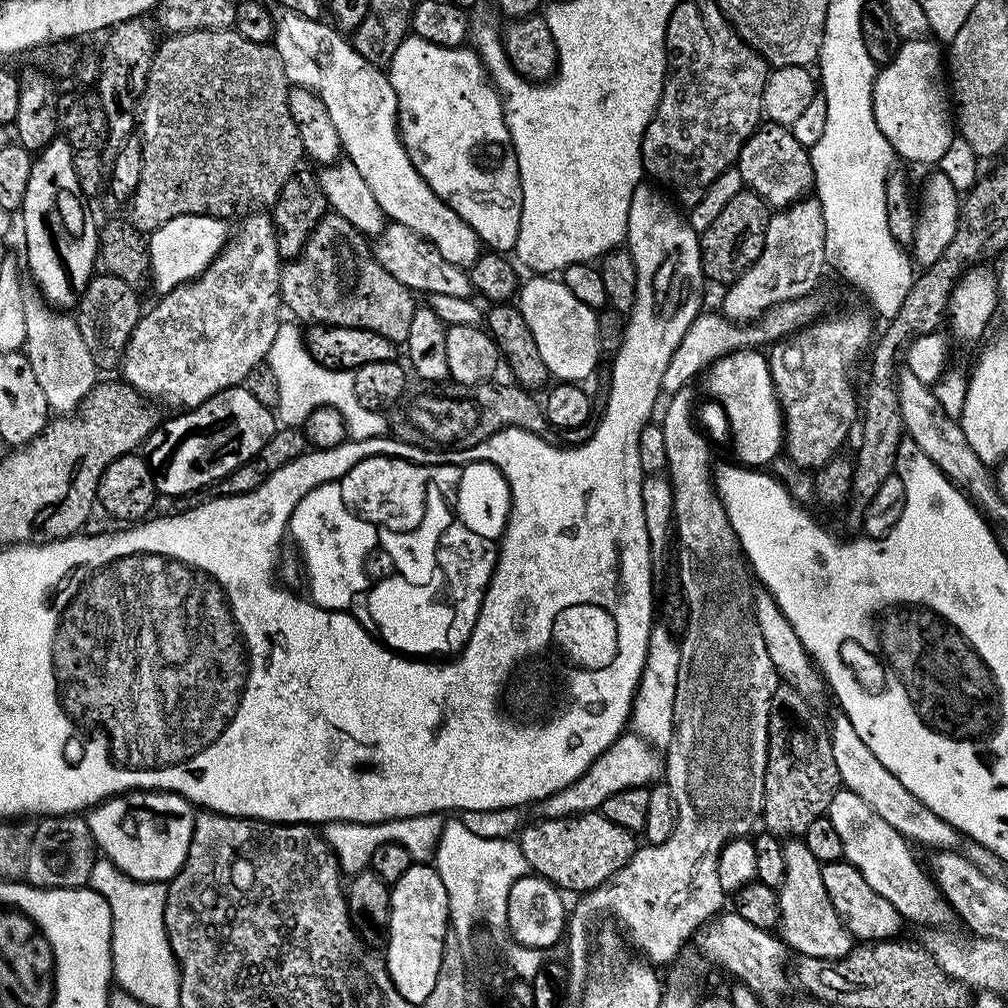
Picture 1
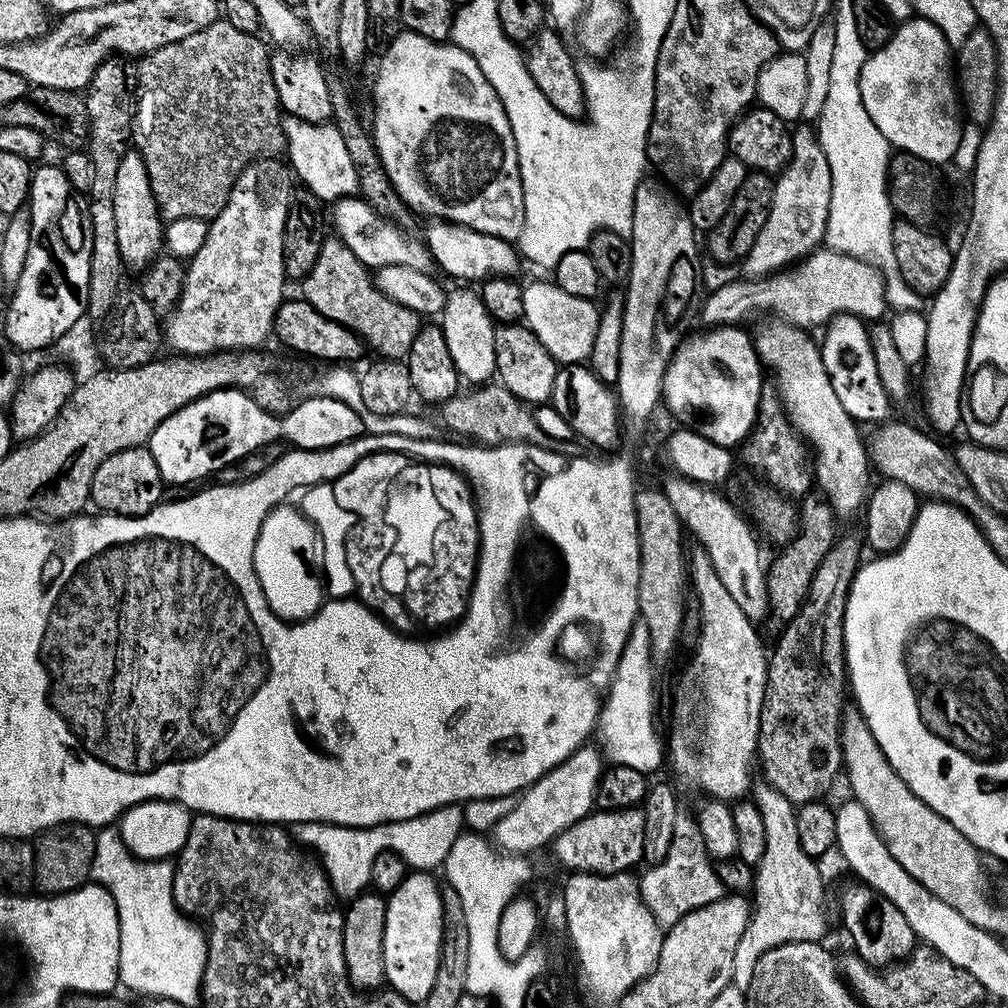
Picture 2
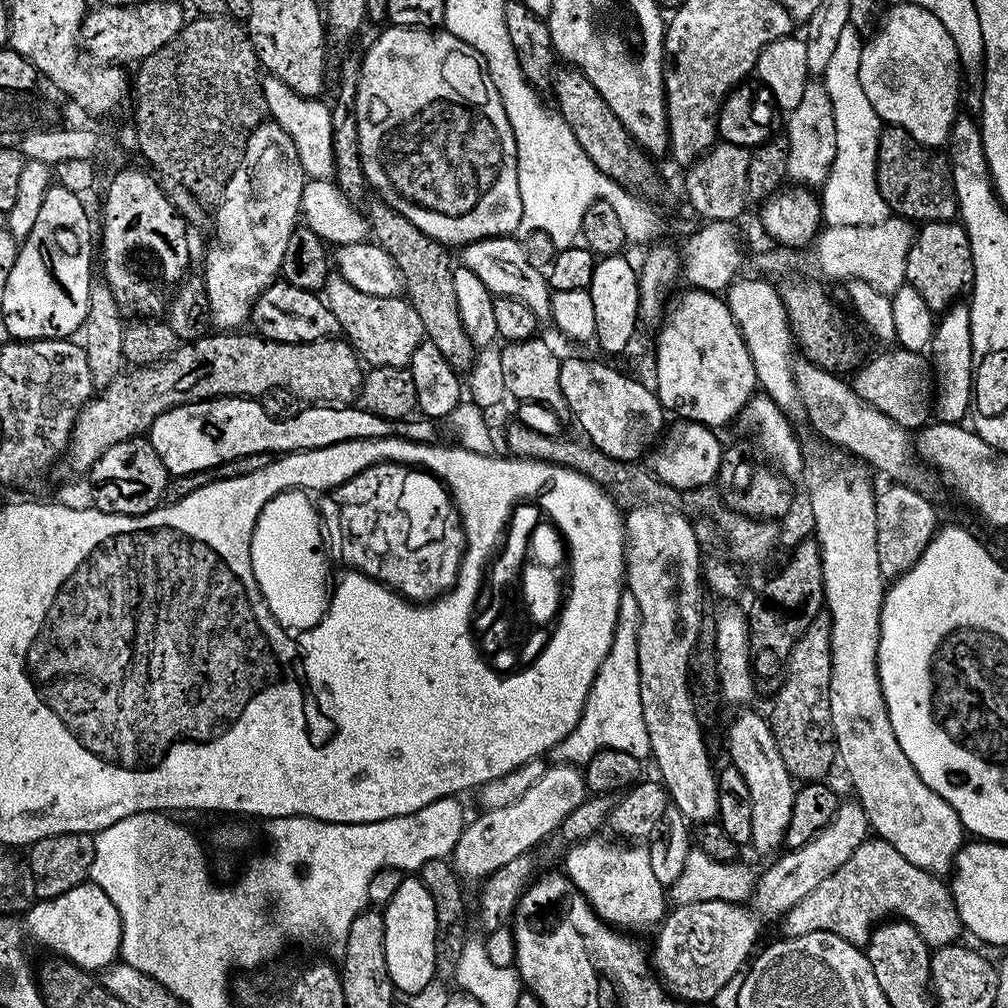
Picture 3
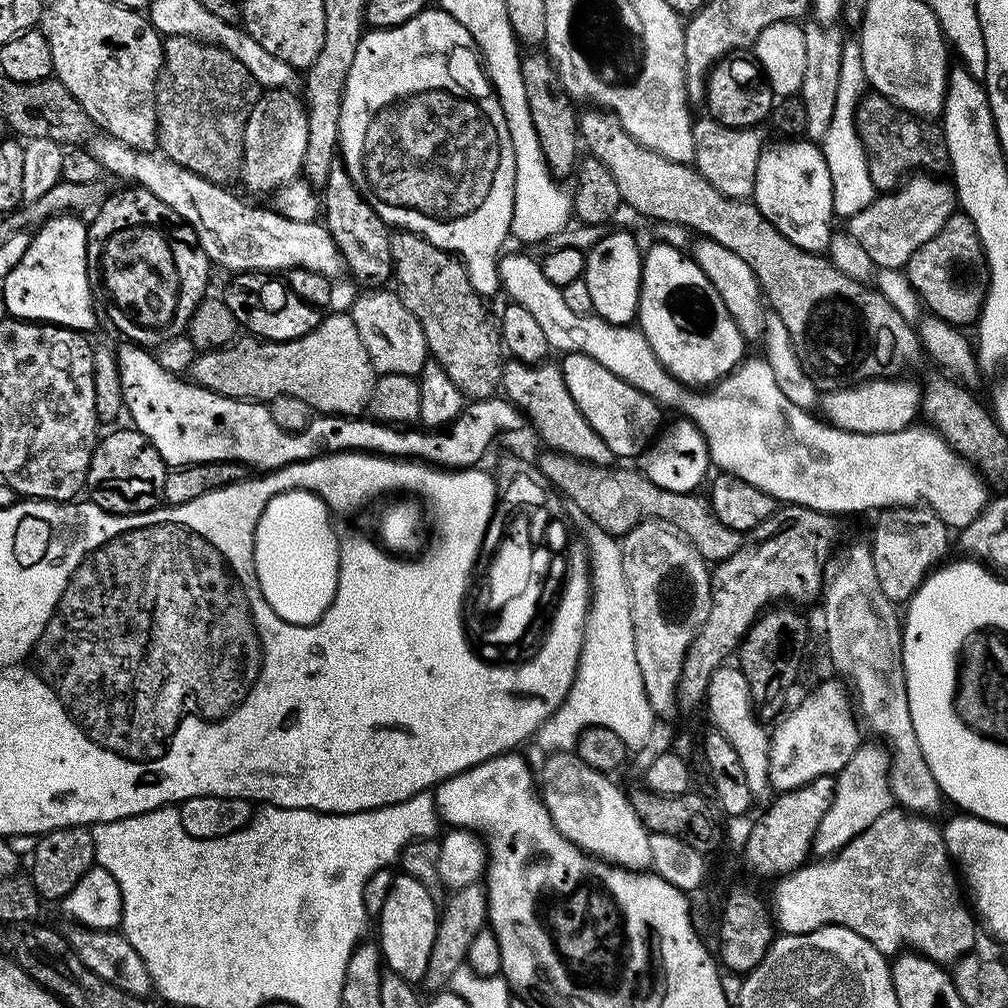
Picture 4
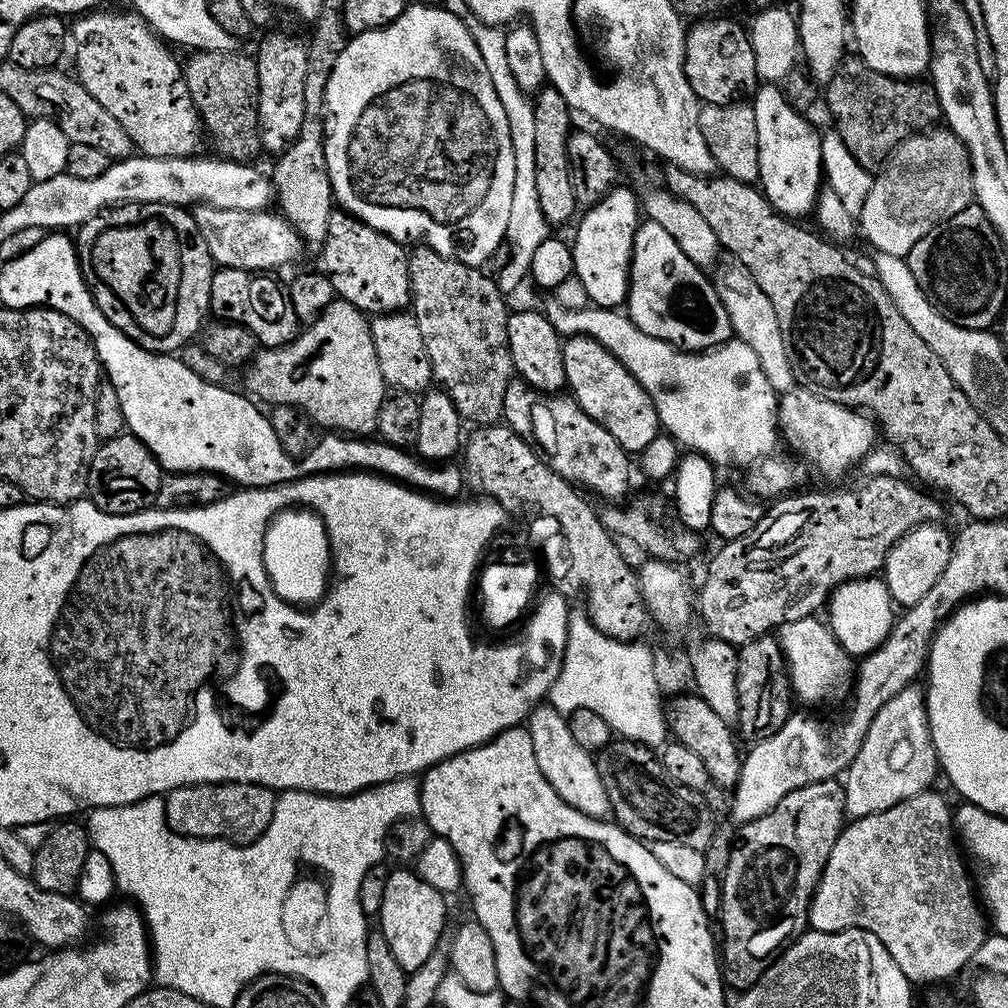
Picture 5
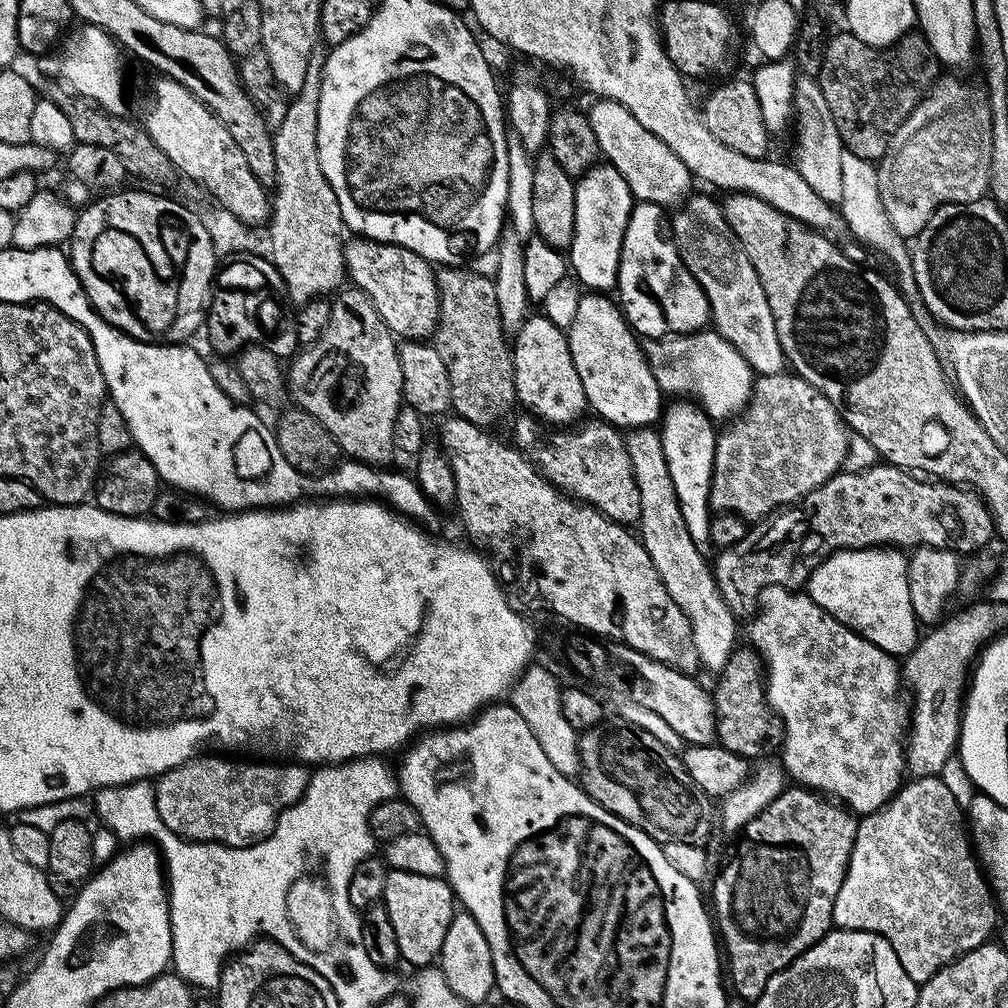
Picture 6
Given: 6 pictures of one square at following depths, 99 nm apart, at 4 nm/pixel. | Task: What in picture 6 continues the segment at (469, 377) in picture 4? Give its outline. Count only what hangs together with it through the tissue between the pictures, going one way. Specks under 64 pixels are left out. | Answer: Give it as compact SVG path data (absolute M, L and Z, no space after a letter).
M445 265L437 269L439 322L432 343L450 377L451 409L479 428L490 428L517 403L513 358L507 333L501 324L496 283L466 266Z

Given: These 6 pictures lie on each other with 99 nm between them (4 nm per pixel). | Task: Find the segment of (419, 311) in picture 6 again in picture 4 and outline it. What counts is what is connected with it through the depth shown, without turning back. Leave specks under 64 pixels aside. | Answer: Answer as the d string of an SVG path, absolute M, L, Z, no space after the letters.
M337 158L330 166L330 174L322 185L322 223L327 228L338 250L342 254L347 271L353 272L364 286L380 286L384 279L393 275L393 261L390 252L390 228L384 219L379 216L366 202L364 195L357 190L350 174L344 169L344 161Z

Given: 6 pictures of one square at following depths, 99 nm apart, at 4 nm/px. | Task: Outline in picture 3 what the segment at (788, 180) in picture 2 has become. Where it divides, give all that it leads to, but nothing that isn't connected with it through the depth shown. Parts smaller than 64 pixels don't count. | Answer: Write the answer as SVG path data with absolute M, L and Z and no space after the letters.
M809 79L806 90L802 90L802 98L798 106L787 113L788 129L786 135L789 142L789 164L787 179L797 180L800 186L823 186L834 162L834 154L838 146L838 134L834 130L834 106L830 102L830 94L819 79Z

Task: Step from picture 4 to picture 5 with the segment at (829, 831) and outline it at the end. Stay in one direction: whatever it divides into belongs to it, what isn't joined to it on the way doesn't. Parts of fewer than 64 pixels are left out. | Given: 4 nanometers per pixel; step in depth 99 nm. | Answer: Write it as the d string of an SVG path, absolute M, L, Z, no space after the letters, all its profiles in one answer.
M909 686L898 690L874 714L870 726L864 735L862 746L858 754L848 764L842 776L844 785L844 810L852 820L857 820L870 814L878 814L882 810L890 810L898 802L906 798L914 798L914 794L927 792L933 787L938 776L938 761L936 759L936 747L932 741L932 731L928 729L928 705L926 692L923 687Z

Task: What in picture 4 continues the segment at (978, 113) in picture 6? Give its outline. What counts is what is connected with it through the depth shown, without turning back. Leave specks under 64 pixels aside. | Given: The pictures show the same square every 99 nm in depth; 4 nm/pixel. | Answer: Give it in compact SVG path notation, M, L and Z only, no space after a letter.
M912 174L907 177L899 186L877 195L875 200L870 202L858 214L847 217L846 231L852 239L870 254L873 265L876 268L888 267L903 269L908 260L957 211L958 201L956 189L947 179L937 178L932 174Z

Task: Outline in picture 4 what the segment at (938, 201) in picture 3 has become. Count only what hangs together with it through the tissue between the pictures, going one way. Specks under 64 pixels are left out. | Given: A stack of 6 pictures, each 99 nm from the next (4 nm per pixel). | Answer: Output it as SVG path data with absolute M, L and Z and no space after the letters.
M861 96L856 106L856 129L868 159L870 182L876 187L877 193L891 192L905 177L917 170L940 174L943 168L945 171L949 167L943 131L932 124L884 96Z

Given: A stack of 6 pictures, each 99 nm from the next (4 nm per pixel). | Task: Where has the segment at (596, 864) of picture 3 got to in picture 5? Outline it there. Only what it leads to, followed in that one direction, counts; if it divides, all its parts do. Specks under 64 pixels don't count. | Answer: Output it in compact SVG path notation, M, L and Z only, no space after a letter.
M544 702L533 708L532 713L528 715L526 727L530 734L530 742L534 742L534 758L538 758L538 770L542 770L546 782L554 786L558 798L582 810L582 814L587 816L607 817L610 812L608 795L606 786L598 774L595 755L578 746L574 734L570 734L568 716Z

